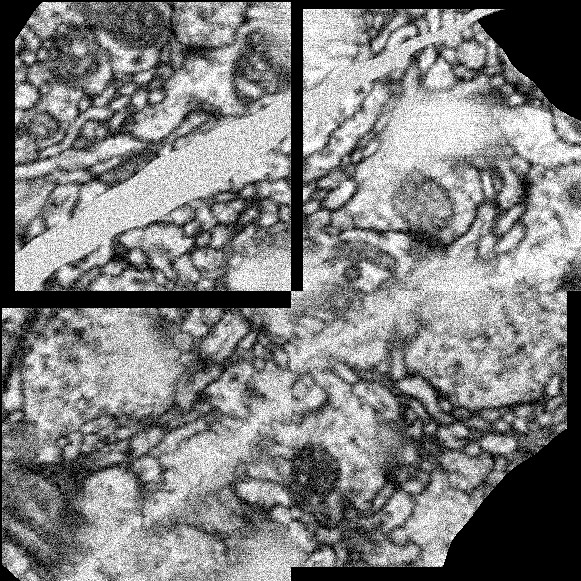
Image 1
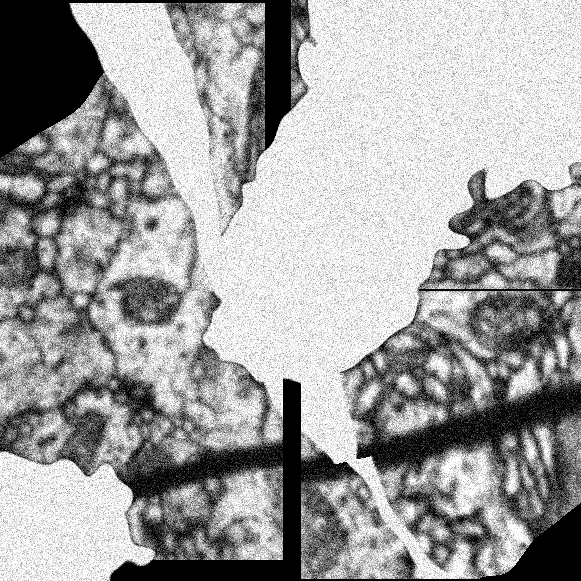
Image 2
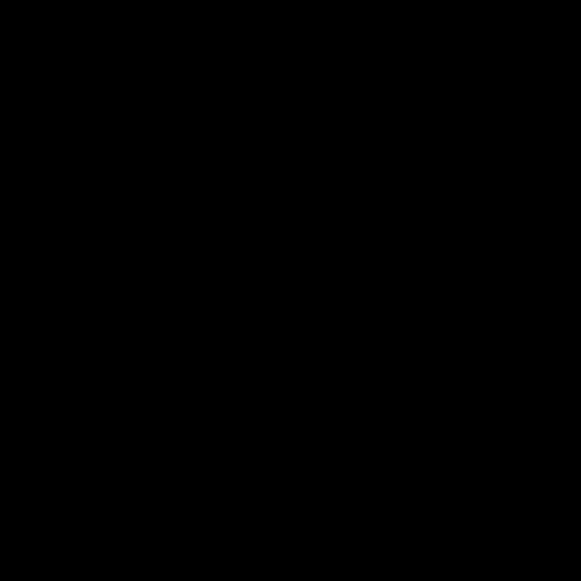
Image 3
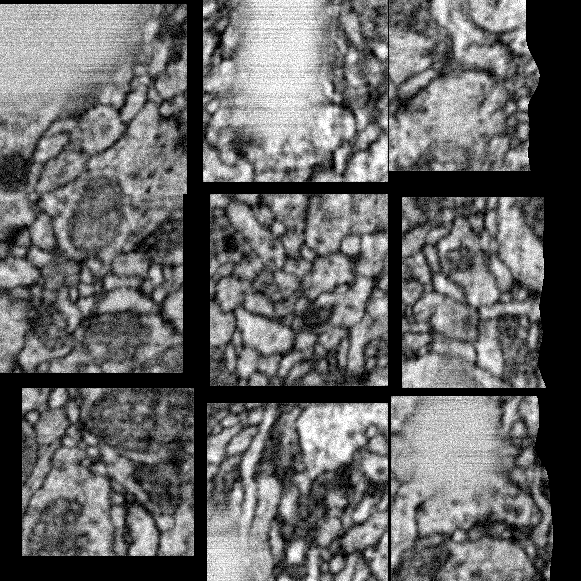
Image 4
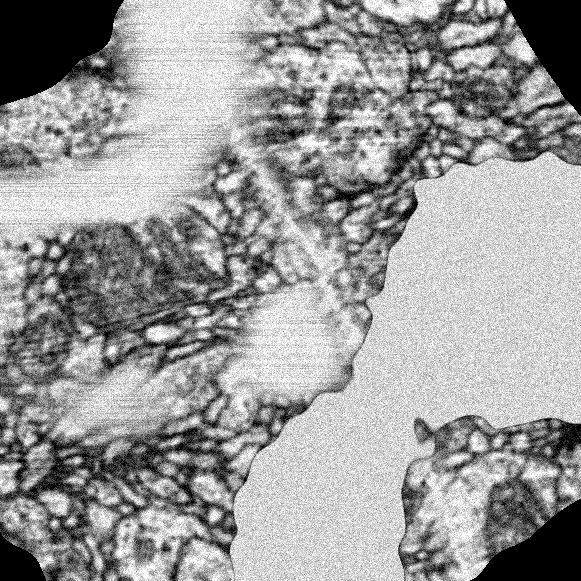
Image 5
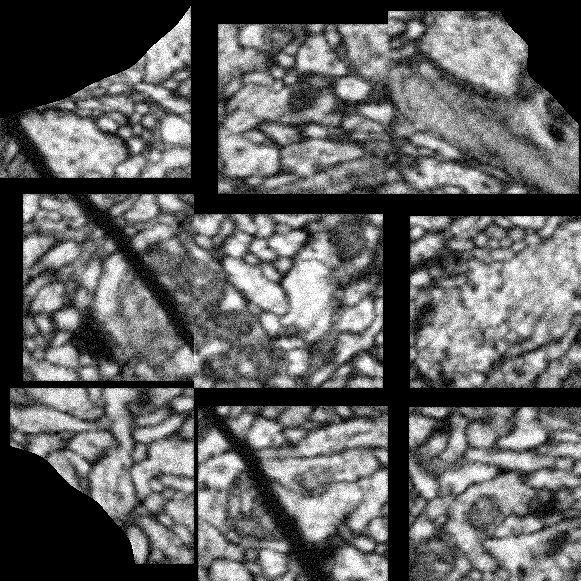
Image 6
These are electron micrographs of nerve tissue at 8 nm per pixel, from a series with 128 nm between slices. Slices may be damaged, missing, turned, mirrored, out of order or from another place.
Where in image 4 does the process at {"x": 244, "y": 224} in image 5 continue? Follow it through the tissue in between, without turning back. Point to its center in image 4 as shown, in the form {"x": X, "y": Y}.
{"x": 135, "y": 263}

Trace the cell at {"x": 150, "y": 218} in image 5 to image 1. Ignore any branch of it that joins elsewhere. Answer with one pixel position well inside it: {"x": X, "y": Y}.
{"x": 346, "y": 282}

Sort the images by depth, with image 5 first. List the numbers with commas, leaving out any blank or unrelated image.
5, 4, 1, 6, 2

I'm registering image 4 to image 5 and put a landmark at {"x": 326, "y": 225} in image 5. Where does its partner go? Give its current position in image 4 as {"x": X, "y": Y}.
{"x": 233, "y": 233}

